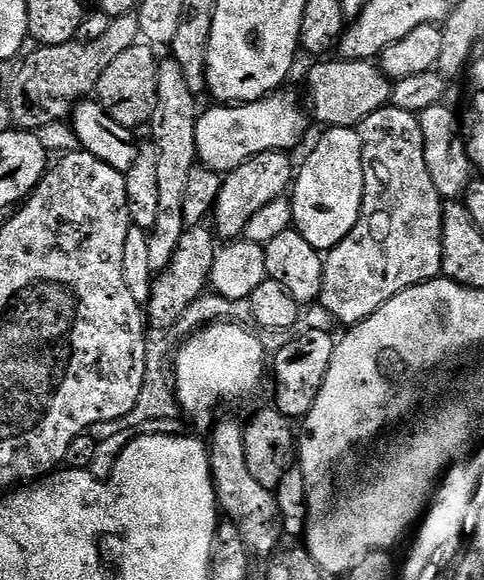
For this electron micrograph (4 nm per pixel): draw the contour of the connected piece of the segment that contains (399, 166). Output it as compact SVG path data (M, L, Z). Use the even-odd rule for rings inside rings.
M392 105L382 106L376 112L372 112L372 116L368 116L362 121L360 133L362 135L362 159L364 160L364 196L362 197L360 216L356 220L352 232L348 232L348 236L344 236L344 240L340 240L340 244L336 244L329 250L322 264L324 276L322 277L320 303L322 302L323 308L336 321L343 322L343 327L346 328L355 326L357 322L362 322L368 316L372 316L372 312L379 310L384 303L392 300L392 296L404 292L409 286L415 286L442 274L442 208L444 199L436 192L436 184L432 184L432 176L428 176L428 164L424 164L424 136L419 115Z

